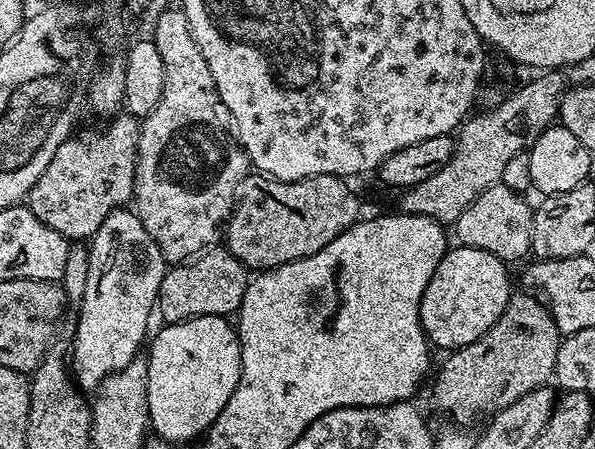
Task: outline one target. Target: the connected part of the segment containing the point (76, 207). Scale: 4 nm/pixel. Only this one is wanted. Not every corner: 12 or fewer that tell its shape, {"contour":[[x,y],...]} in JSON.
{"contour":[[141,122],[69,136],[26,208],[69,242],[133,200]]}

